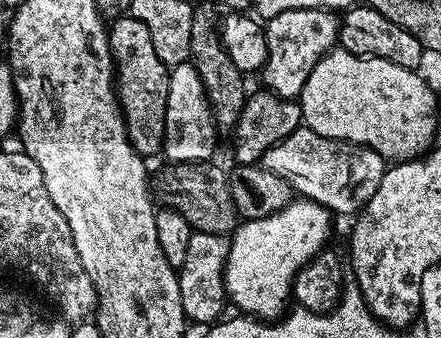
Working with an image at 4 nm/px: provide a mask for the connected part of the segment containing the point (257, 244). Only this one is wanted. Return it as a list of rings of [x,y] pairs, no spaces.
[[[303,196],[278,212],[241,221],[230,235],[224,269],[224,292],[239,313],[261,320],[276,320],[289,309],[292,281],[308,261],[329,245],[334,215],[322,204]]]

